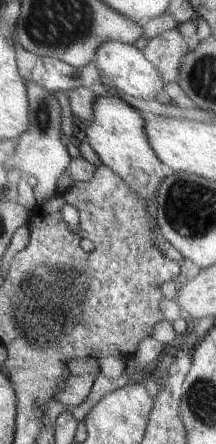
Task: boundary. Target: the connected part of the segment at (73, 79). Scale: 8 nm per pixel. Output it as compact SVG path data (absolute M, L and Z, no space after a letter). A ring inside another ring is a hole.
M38 58L30 74L30 80L54 94L60 90L70 92L74 88L96 88L98 84L102 84L102 74L96 64L76 68L54 58Z

